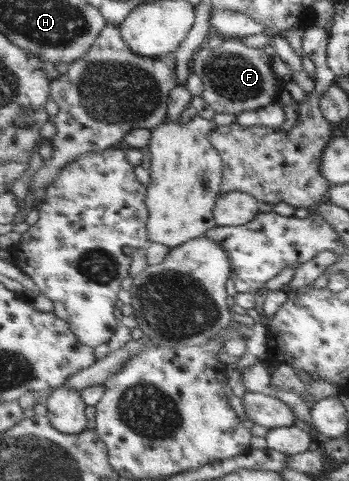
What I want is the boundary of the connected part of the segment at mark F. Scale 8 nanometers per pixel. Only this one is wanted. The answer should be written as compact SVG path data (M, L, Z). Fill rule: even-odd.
M224 38L221 46L208 49L202 44L193 55L190 69L203 78L203 98L218 113L241 114L275 103L284 86L280 84L273 70L273 60L263 49L249 48L239 38Z

